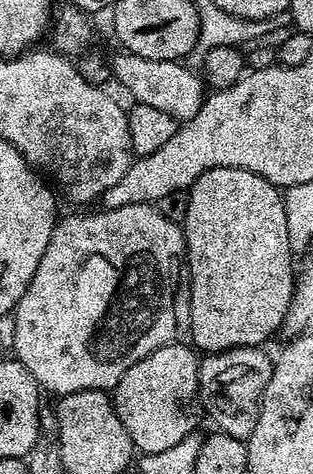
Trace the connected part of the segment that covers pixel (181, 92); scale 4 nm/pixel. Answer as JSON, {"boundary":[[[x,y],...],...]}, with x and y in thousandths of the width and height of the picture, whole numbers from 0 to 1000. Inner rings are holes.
{"boundary":[[[390,105],[364,122],[355,120],[351,133],[355,154],[367,171],[374,173],[377,169],[403,186],[435,219],[470,219],[479,228],[508,230],[511,236],[527,236],[550,245],[565,257],[610,251],[645,226],[658,200],[655,175],[629,150],[613,152],[578,129],[463,127],[454,118],[435,118],[428,112]]]}

